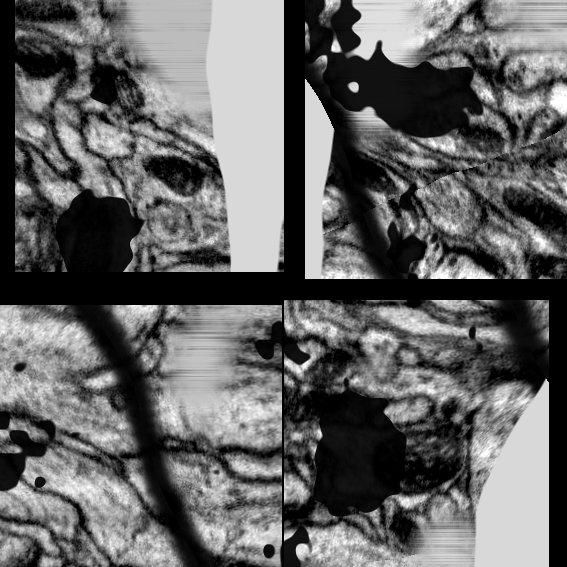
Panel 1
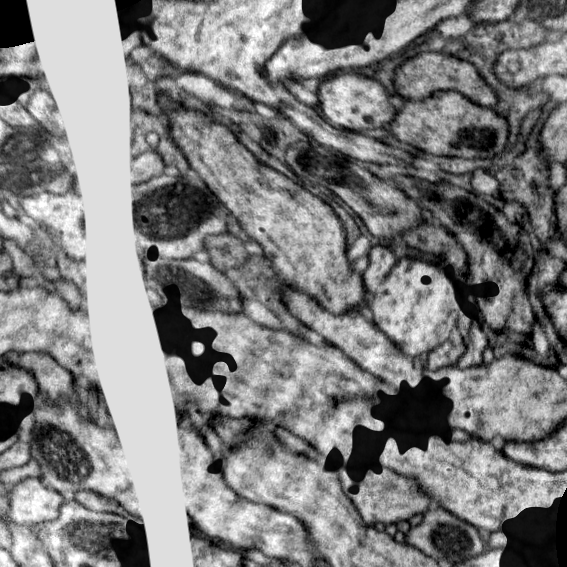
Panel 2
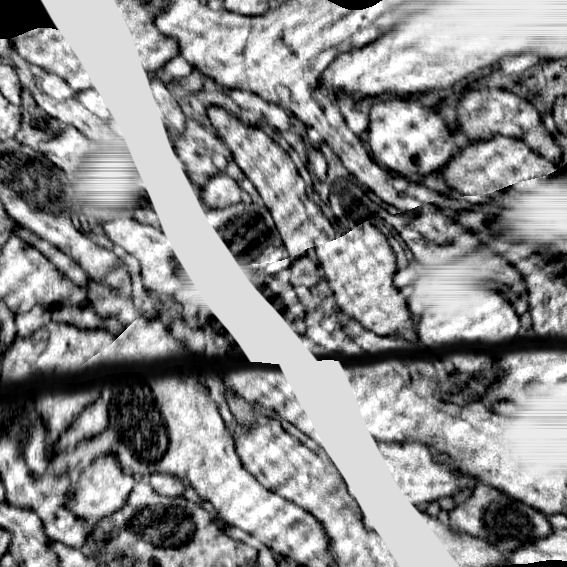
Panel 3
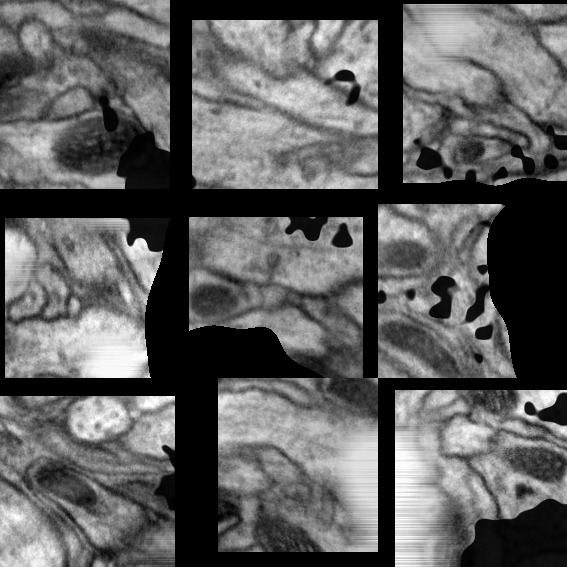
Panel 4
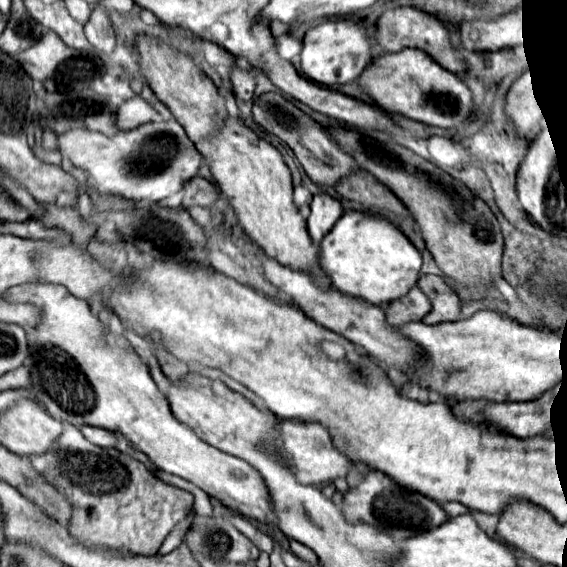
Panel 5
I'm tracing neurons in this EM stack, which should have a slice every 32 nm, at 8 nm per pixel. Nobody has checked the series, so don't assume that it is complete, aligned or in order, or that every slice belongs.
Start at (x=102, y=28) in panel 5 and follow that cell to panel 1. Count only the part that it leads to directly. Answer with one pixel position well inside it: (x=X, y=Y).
(x=378, y=343)

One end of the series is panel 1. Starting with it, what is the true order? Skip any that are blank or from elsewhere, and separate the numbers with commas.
1, 4, 2, 3, 5

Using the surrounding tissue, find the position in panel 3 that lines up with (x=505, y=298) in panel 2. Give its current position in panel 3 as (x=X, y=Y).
(x=566, y=327)

